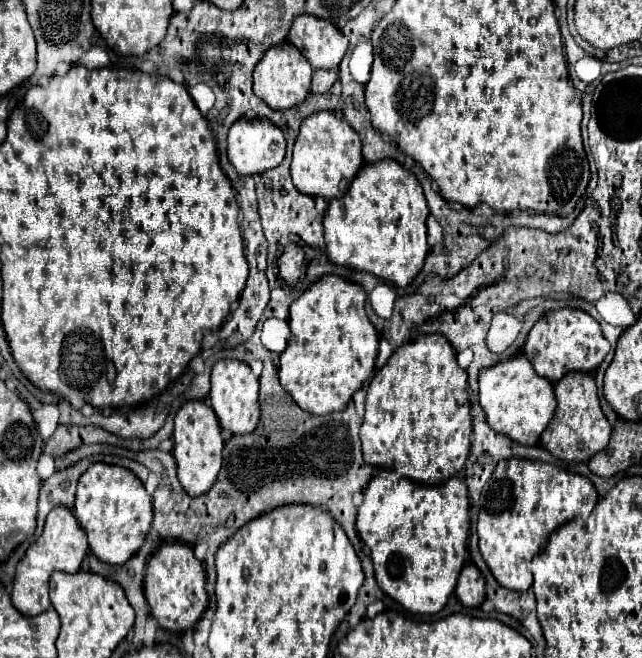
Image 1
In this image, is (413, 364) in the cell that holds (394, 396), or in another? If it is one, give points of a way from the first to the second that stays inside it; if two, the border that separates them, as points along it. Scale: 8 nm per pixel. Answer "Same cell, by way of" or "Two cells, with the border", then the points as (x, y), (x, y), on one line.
Same cell, by way of (402, 384)

